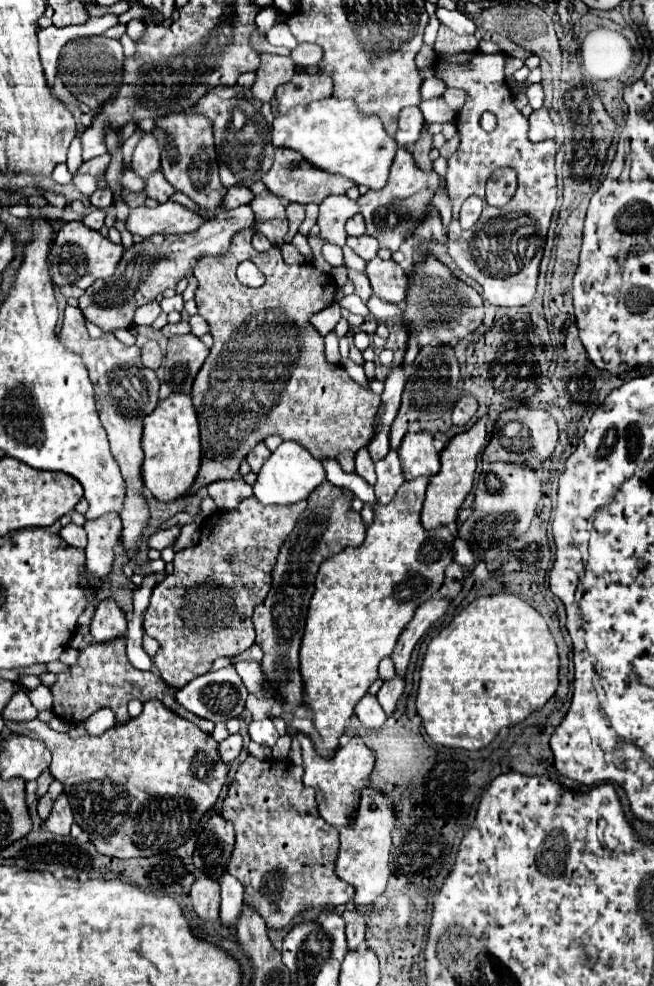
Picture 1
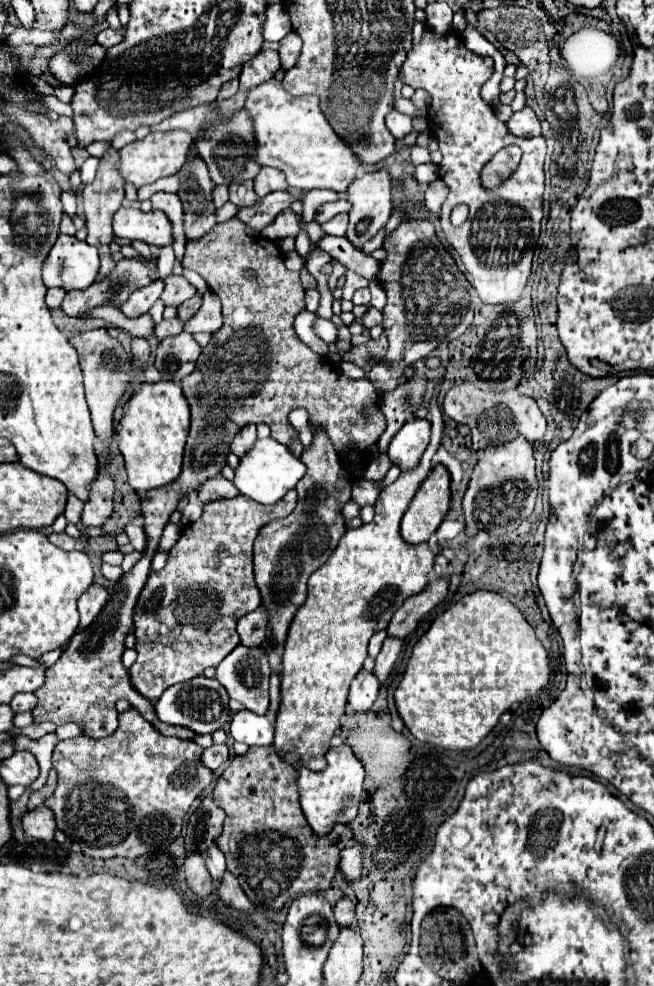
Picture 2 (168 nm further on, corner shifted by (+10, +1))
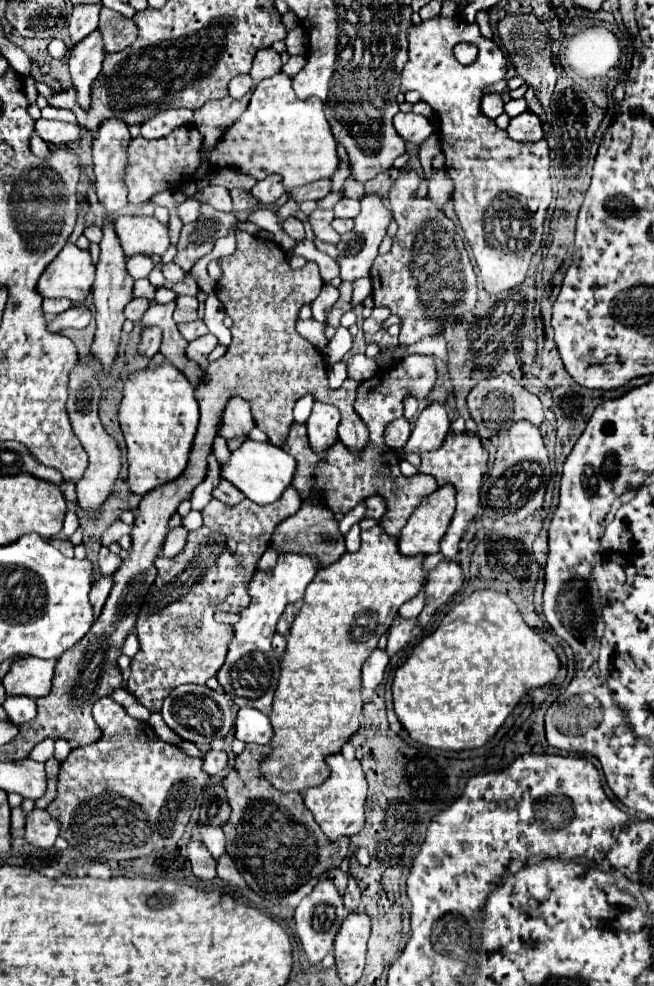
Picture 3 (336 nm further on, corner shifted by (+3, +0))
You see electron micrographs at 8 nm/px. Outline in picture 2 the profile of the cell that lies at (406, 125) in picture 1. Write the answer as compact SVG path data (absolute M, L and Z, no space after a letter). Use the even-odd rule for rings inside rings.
M392 110L392 112L386 116L386 126L388 126L388 130L392 132L392 136L394 136L396 140L402 140L402 138L404 138L406 134L410 134L412 128L414 128L412 118L406 116L406 114L402 114L402 112L398 112L398 110Z

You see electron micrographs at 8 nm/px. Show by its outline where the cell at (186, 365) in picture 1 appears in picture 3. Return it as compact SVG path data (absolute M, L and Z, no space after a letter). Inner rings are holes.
M209 333L209 335L205 335L205 337L201 337L201 339L195 339L193 343L189 343L187 355L189 355L189 359L193 359L193 361L199 363L201 367L205 367L207 355L209 355L215 347L217 347L217 339Z

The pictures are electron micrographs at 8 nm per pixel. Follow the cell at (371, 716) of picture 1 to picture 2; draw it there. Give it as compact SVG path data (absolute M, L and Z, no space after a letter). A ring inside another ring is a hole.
M362 670L350 686L350 694L348 694L348 704L352 706L354 712L368 712L372 708L372 704L376 702L380 684L374 678L372 672Z

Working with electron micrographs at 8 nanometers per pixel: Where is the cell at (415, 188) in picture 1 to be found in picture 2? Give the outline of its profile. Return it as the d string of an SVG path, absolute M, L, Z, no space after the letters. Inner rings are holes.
M380 168L376 172L368 172L368 174L362 174L358 178L358 182L354 182L354 186L350 186L348 190L348 202L352 204L352 210L350 210L350 224L348 224L348 232L346 232L346 238L356 246L360 248L362 242L370 240L372 236L376 236L376 232L380 228L386 226L390 214L392 214L392 182L390 182L390 174L386 168Z

